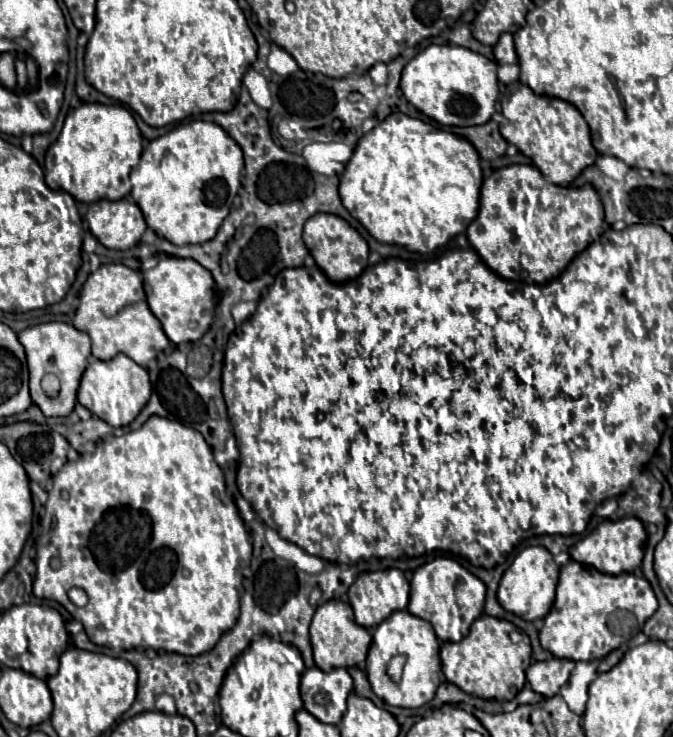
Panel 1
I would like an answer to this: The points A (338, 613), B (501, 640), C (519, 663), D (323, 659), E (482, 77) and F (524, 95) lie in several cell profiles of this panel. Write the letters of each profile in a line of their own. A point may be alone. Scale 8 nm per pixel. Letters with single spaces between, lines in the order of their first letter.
A D
B C
E
F

